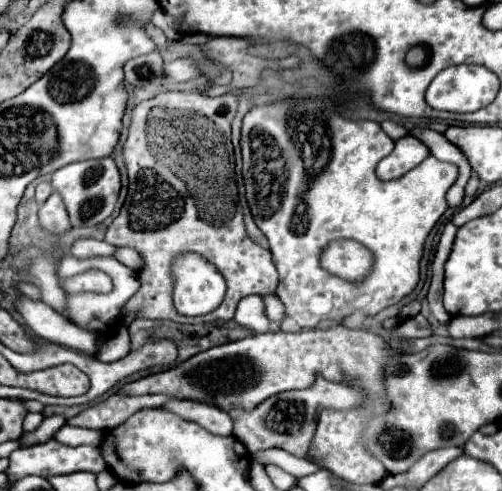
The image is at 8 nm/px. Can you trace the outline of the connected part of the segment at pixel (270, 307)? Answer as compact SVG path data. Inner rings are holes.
M263 297L263 301L265 301L265 313L267 313L267 317L269 317L271 321L281 323L283 317L285 317L285 307L283 307L283 303L281 303L277 297Z

